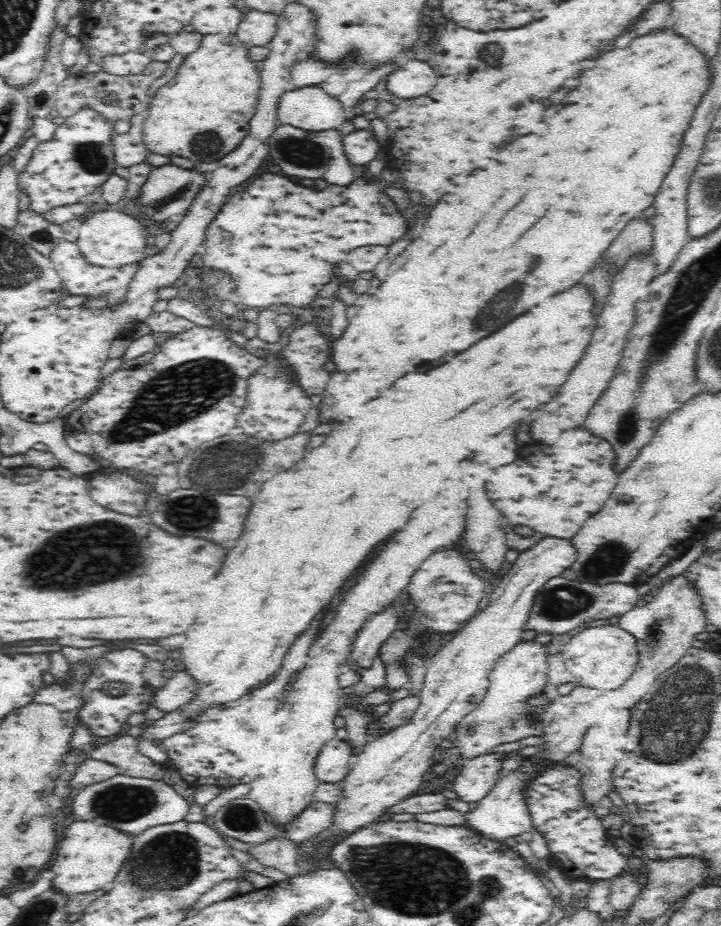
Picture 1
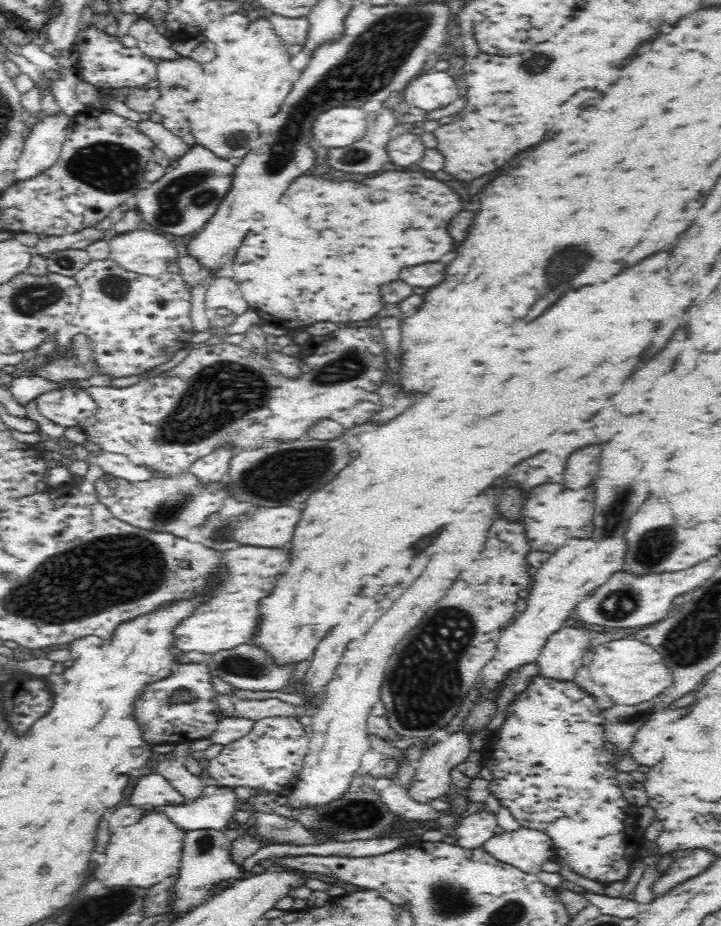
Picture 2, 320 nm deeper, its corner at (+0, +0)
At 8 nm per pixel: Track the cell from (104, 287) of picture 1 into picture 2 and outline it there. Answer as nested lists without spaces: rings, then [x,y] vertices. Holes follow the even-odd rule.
[[[108,258],[90,259],[73,277],[79,286],[80,300],[72,322],[58,330],[55,346],[64,346],[72,334],[84,333],[92,341],[100,372],[112,374],[116,378],[126,374],[140,374],[154,366],[165,368],[170,356],[178,356],[190,346],[190,337],[195,332],[190,318],[192,296],[180,273],[166,270],[158,276],[138,274],[123,269]]]

